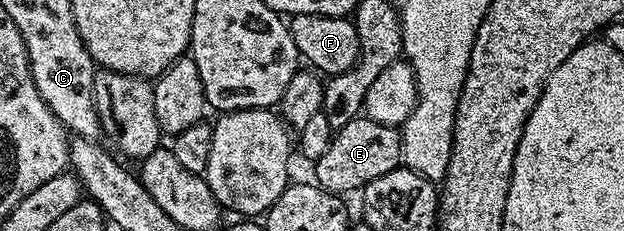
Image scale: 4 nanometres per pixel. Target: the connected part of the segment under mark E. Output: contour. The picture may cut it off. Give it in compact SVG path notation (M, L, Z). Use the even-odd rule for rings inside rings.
M366 116L349 120L345 128L332 133L329 148L325 148L320 158L314 159L314 181L330 194L343 196L346 190L359 192L373 180L394 175L391 173L400 169L403 160L400 135L396 127L379 124Z

